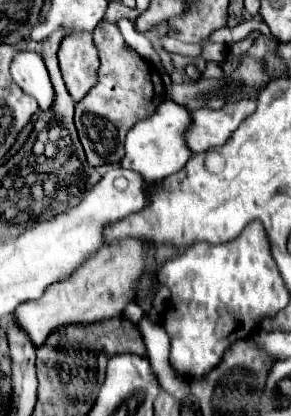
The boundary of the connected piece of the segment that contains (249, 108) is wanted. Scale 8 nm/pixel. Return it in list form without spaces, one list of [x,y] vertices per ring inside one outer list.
[[[257,90],[255,98],[245,98],[245,102],[229,102],[221,110],[193,110],[191,122],[185,130],[185,140],[191,152],[205,152],[215,146],[223,146],[227,138],[237,130],[237,126],[255,112],[257,98],[261,90]]]

